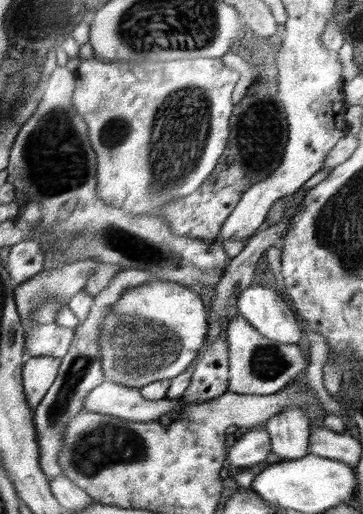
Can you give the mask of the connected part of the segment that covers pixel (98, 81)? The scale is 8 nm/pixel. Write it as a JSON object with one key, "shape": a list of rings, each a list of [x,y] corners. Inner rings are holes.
{"shape":[[[96,57],[91,59],[81,59],[79,68],[74,72],[75,90],[72,97],[74,110],[83,116],[87,123],[91,147],[95,150],[97,158],[97,179],[99,197],[108,205],[114,208],[121,208],[123,211],[133,215],[153,213],[154,209],[161,207],[170,201],[191,195],[210,175],[217,163],[221,161],[221,153],[225,151],[227,137],[229,137],[229,117],[234,110],[232,93],[235,85],[239,81],[239,73],[225,67],[221,59],[175,59],[167,63],[143,63],[143,65],[133,65],[127,61],[114,61],[105,63]],[[209,145],[209,157],[203,157],[205,147]]]}

